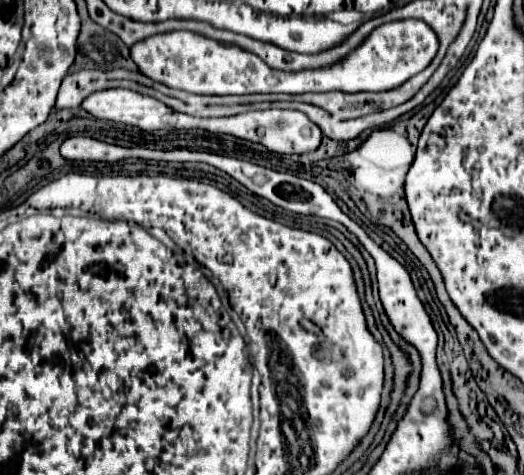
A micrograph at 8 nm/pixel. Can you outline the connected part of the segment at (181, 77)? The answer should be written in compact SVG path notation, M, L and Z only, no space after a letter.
M399 20L387 22L371 32L371 36L349 58L327 66L325 70L301 70L297 74L285 74L273 70L237 50L237 46L225 46L211 38L201 38L193 32L169 32L147 38L131 46L131 58L139 70L155 82L161 82L175 90L185 90L201 96L227 96L227 94L305 94L305 92L331 92L341 90L355 92L383 92L393 90L425 70L439 50L439 38L423 20Z

